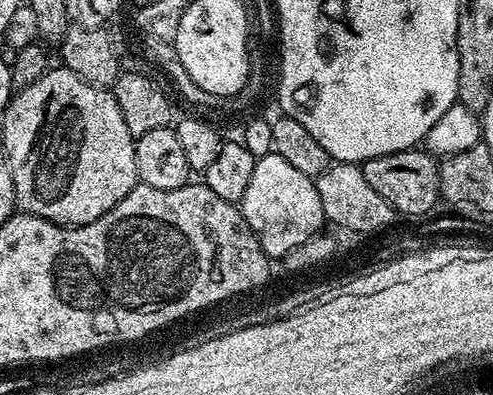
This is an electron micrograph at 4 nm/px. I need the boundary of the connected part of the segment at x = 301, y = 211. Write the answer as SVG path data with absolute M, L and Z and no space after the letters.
M274 153L257 159L251 173L251 185L247 185L247 193L242 197L239 206L265 254L277 261L304 248L322 230L321 223L326 222L316 182Z

